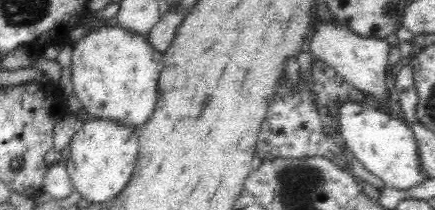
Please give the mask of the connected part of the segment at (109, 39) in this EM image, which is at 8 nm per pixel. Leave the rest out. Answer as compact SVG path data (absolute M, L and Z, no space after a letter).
M103 26L91 29L72 45L71 81L77 99L83 105L83 115L99 119L113 119L127 127L139 128L153 113L157 99L157 77L164 55L157 52L141 34L115 27Z

